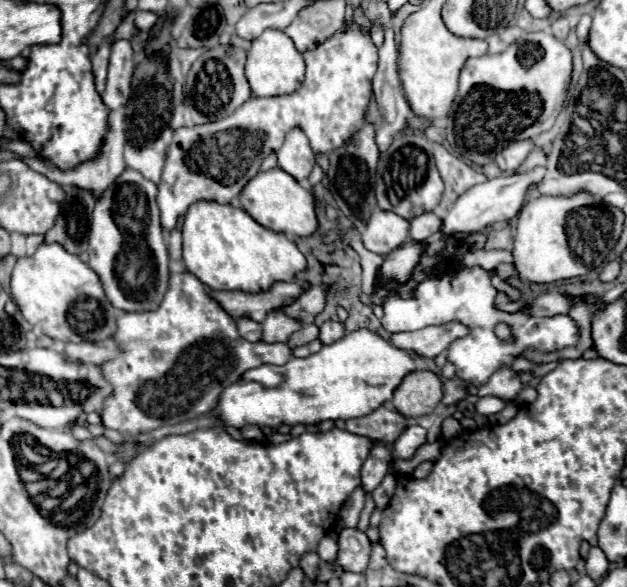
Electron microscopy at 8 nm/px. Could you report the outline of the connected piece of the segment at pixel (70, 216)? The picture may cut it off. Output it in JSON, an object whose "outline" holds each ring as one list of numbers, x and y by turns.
{"outline":[[66,188,66,200,60,204,60,216,44,236,46,244,60,244,66,252,80,256,88,250,88,228,96,200,80,188]]}

